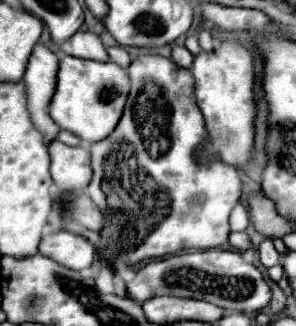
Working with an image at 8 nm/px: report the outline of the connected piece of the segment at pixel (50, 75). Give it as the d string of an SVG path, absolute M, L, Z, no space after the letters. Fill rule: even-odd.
M39 43L29 57L29 65L23 77L27 91L27 109L31 113L33 125L39 129L39 133L43 133L45 145L51 145L51 141L55 141L61 131L59 125L47 117L47 105L51 103L51 93L55 93L57 69L57 55Z

